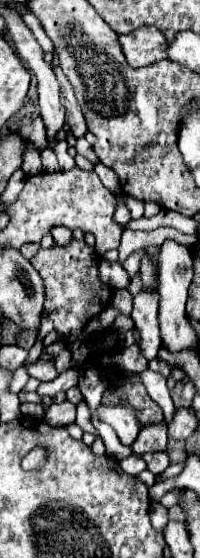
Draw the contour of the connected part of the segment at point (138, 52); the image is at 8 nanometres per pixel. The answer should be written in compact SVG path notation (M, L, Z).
M141 26L129 34L119 34L119 42L131 68L141 68L167 58L163 50L167 40L155 26Z

